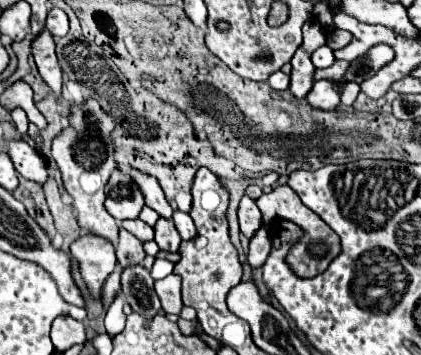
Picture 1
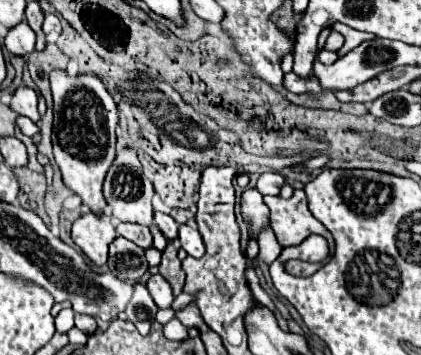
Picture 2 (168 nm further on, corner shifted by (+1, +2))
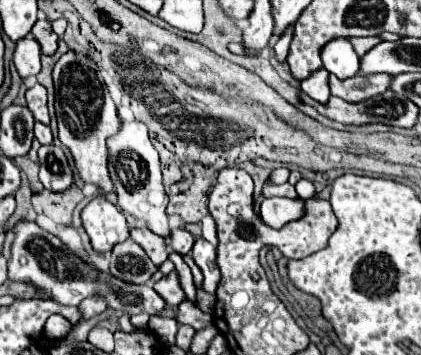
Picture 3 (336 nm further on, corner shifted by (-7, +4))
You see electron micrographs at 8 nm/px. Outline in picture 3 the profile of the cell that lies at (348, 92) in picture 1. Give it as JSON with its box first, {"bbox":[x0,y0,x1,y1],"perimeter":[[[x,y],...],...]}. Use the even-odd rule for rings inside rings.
{"bbox":[328,74,390,102],"perimeter":[[[360,74],[348,80],[338,80],[336,76],[328,76],[328,84],[330,84],[330,94],[338,96],[346,102],[362,102],[368,100],[376,94],[382,94],[388,90],[390,84],[390,76],[388,74]]]}

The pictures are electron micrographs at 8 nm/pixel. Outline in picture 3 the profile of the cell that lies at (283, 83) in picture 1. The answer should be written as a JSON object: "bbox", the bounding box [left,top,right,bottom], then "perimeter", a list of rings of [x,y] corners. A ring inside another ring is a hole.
{"bbox":[300,68,330,104],"perimeter":[[[322,68],[316,74],[312,74],[310,78],[302,80],[300,84],[302,92],[308,94],[312,100],[320,102],[320,104],[328,104],[330,98],[330,88],[328,88],[328,72]]]}

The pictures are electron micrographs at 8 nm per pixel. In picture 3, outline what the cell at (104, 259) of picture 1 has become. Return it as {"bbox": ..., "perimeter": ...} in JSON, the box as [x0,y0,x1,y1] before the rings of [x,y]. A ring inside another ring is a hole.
{"bbox":[82,198,130,252],"perimeter":[[[94,198],[82,212],[84,228],[92,240],[96,252],[110,252],[116,244],[124,242],[130,236],[124,214],[106,198]]]}

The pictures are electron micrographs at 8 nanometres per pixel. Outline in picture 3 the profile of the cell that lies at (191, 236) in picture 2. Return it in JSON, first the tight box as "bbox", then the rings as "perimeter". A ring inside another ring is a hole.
{"bbox":[192,238,220,292],"perimeter":[[[198,238],[192,248],[192,258],[204,274],[204,284],[202,284],[204,290],[216,292],[218,282],[220,282],[220,268],[216,262],[216,246],[206,242],[204,238]]]}

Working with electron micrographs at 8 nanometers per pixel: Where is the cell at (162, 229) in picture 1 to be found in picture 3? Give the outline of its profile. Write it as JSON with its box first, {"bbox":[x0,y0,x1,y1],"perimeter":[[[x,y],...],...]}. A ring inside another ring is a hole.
{"bbox":[176,302,212,330],"perimeter":[[[182,302],[182,304],[178,306],[176,320],[178,320],[178,324],[188,324],[188,326],[200,330],[200,328],[204,328],[212,318],[206,316],[204,312],[200,312],[192,302]]]}

